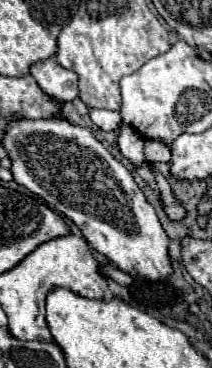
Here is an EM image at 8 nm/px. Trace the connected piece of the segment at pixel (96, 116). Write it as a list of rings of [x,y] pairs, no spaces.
[[[91,110],[91,120],[103,132],[113,132],[121,126],[121,114],[117,110]]]

